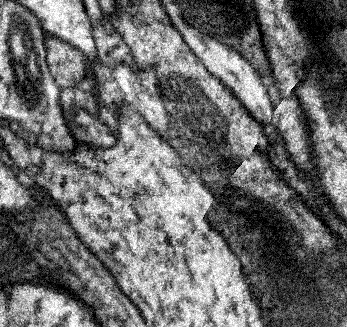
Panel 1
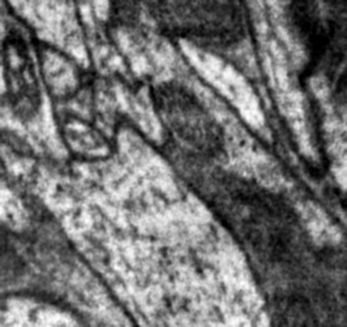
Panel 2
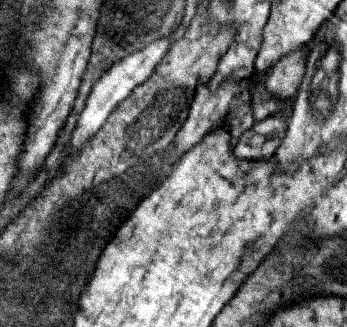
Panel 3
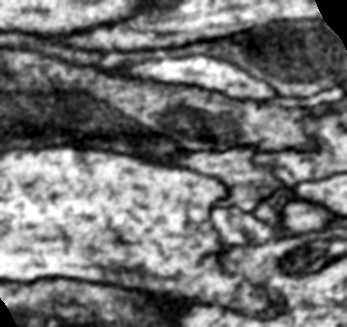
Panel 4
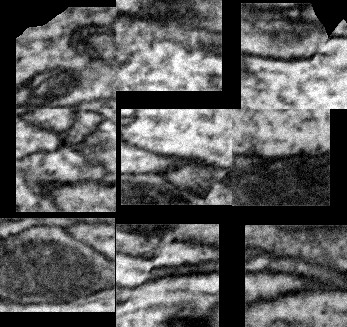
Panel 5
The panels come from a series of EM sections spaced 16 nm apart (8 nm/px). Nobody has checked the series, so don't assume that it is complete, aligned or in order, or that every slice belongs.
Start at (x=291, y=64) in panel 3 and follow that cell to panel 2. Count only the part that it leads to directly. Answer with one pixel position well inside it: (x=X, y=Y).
(x=61, y=77)

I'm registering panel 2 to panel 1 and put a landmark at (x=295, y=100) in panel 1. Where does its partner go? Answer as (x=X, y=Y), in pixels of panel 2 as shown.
(x=301, y=90)

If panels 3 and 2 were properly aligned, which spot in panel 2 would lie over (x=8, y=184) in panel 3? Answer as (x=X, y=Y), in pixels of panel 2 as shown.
(x=338, y=184)

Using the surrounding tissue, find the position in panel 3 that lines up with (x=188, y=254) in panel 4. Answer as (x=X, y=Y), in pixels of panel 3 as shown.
(x=259, y=197)

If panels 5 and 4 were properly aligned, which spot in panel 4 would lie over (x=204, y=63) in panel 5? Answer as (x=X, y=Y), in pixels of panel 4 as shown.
(x=126, y=253)

